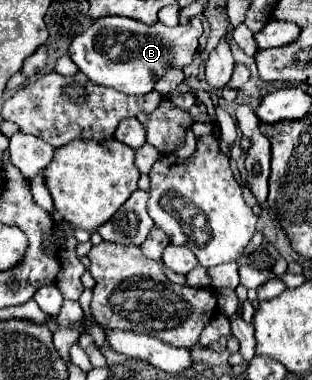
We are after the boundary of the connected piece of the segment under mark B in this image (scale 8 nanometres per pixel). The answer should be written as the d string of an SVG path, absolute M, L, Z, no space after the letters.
M105 16L95 20L81 36L71 42L69 56L91 82L111 86L129 96L145 96L153 92L155 82L159 82L169 68L183 70L193 62L201 34L203 26L199 18L189 18L187 24L169 28L161 22L147 26L133 18Z

